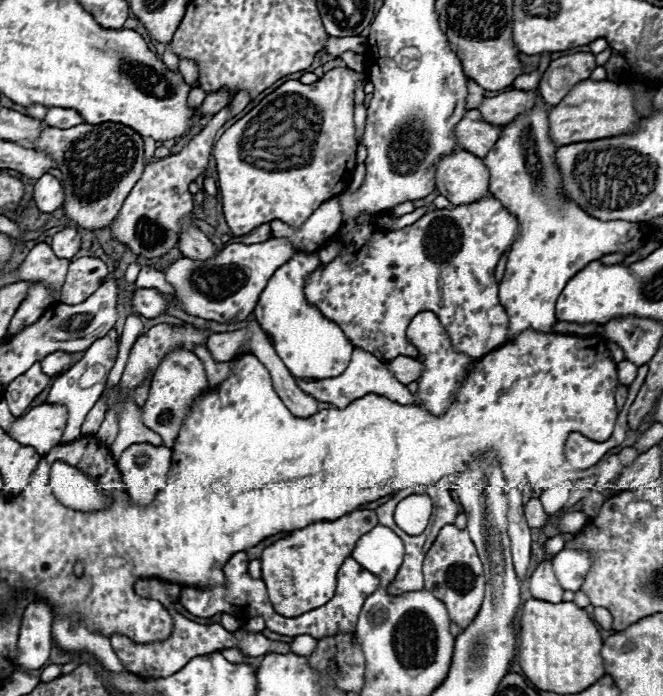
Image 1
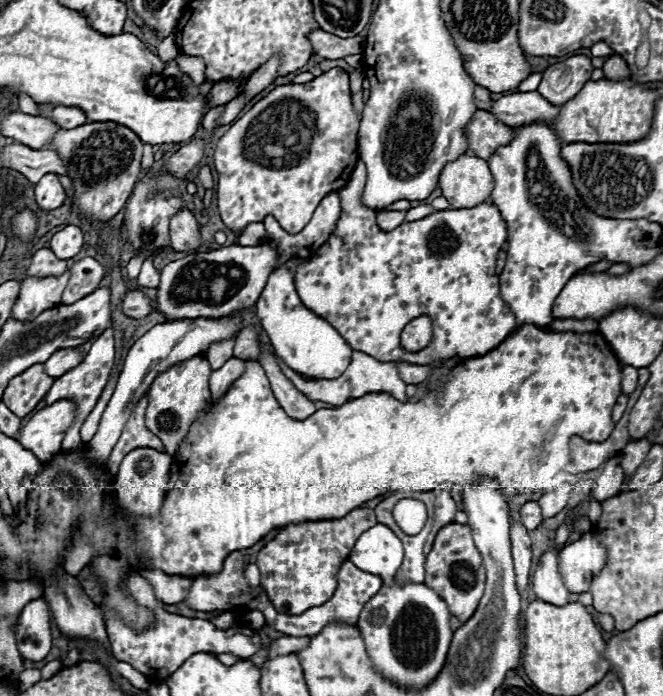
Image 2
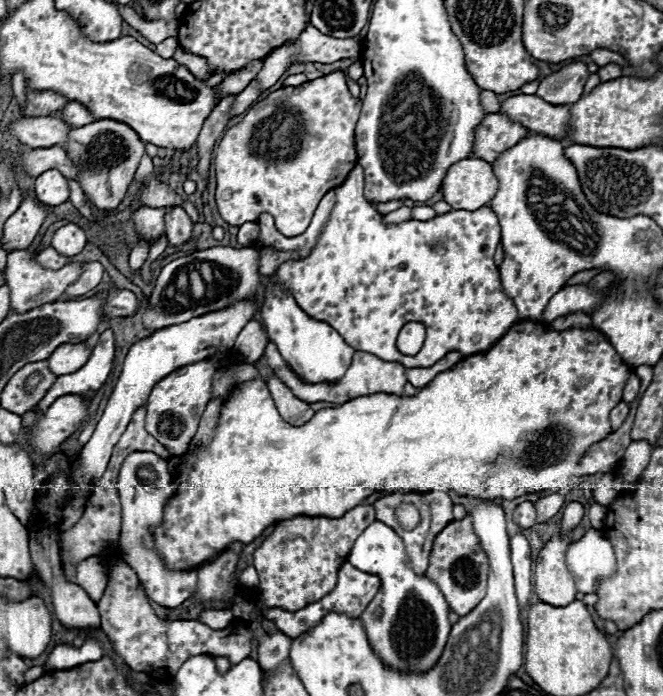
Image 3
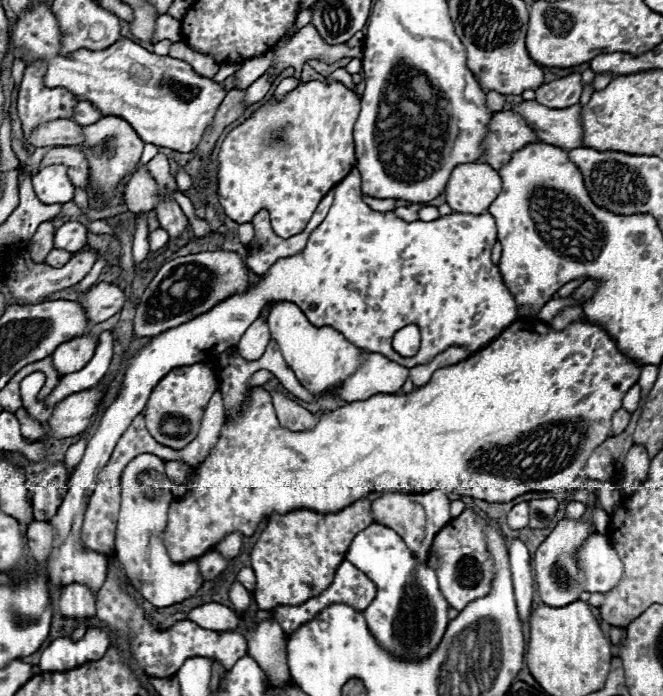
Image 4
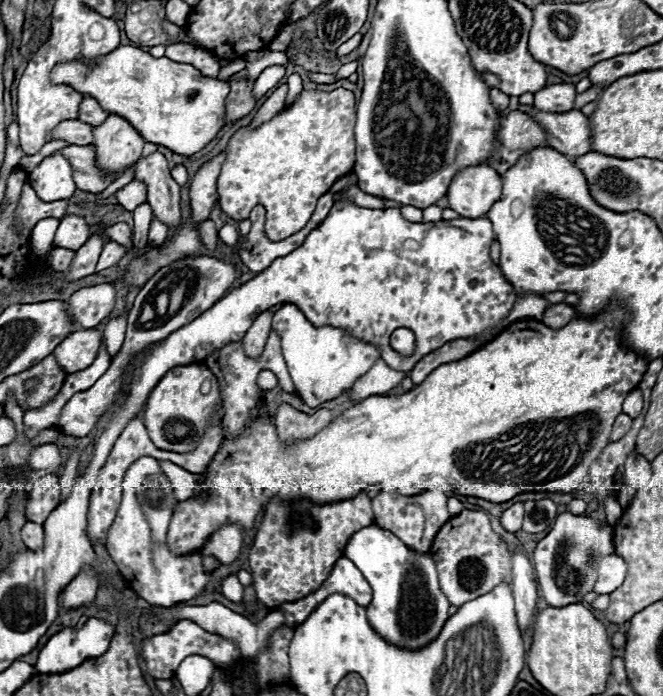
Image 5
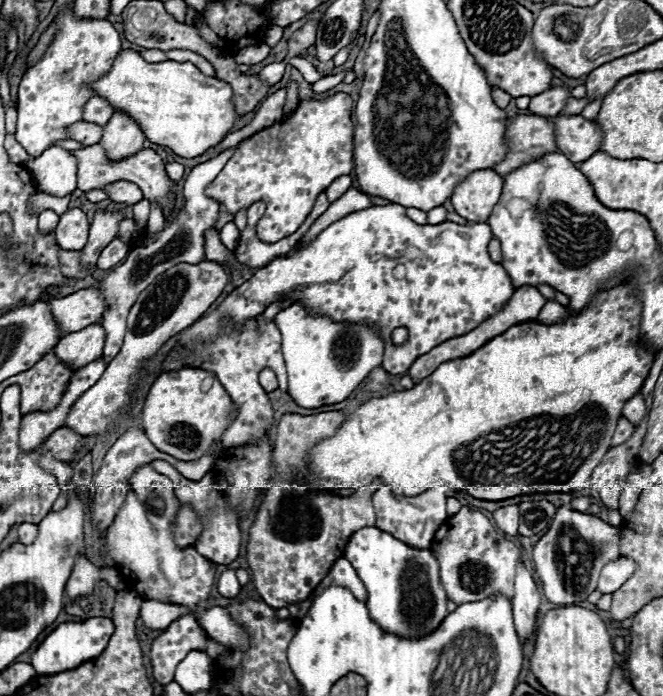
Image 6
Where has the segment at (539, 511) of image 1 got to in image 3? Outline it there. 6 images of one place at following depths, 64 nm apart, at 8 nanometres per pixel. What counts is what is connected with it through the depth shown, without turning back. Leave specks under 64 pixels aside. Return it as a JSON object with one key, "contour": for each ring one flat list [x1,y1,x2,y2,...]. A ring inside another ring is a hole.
{"contour":[[522,502,514,514,512,514,512,520,520,526,520,528,530,528,536,524,536,510,534,510,534,504,532,502]]}

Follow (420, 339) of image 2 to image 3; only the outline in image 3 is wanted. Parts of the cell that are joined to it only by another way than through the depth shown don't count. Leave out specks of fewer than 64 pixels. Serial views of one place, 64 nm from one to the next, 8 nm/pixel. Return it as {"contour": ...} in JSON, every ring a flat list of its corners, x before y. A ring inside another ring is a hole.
{"contour":[[408,322,398,338,396,338,396,348,402,352,402,354,408,354,408,356,414,356,422,344,424,344,424,338,426,338,426,330,420,322]]}

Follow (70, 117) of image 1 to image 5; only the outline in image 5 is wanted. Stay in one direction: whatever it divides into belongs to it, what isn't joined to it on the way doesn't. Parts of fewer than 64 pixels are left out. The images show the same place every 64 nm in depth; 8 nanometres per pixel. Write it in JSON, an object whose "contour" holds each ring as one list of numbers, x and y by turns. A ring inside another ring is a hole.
{"contour":[[94,98,82,100,78,120,86,122,86,124,92,124,92,126,98,126,98,124,102,124,108,116,110,116,110,112,106,112,106,110,98,104,98,100,94,100]]}

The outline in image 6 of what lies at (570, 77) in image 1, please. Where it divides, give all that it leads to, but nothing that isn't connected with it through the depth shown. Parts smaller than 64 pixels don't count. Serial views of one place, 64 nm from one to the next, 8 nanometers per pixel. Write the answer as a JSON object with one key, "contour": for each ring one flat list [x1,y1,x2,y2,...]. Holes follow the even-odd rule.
{"contour":[[550,88,530,100,530,114,536,116,556,116,566,106,566,100,570,98,570,92,564,88]]}

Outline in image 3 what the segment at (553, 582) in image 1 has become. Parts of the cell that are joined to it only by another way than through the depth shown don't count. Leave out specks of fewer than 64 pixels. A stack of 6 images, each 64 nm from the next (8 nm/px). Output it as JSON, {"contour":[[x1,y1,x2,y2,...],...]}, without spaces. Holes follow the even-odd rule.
{"contour":[[572,530,568,534,558,532,538,554,534,590,540,600,550,606,566,606,576,600,578,588,574,584,574,576,566,566,566,550,572,542]]}

